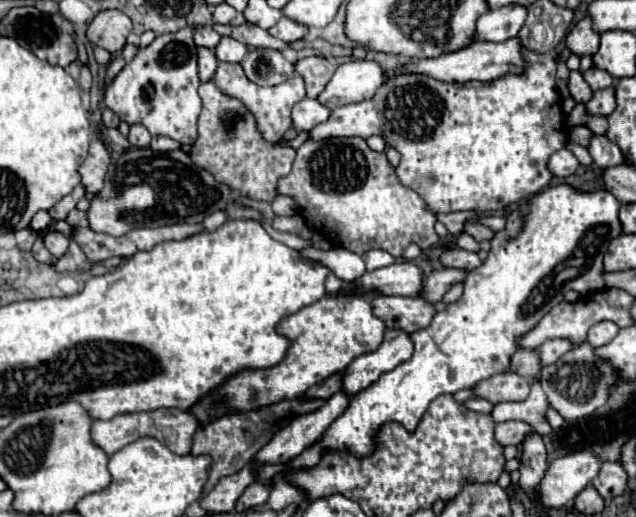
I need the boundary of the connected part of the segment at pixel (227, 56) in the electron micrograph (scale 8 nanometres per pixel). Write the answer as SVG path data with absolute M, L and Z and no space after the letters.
M222 37L220 43L214 47L214 53L216 53L216 59L218 59L218 61L240 63L240 61L246 57L248 49L246 49L240 41L236 41L236 39L232 39L232 37Z

